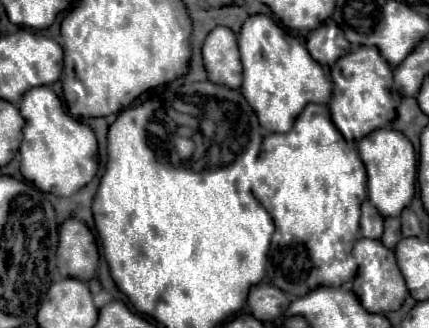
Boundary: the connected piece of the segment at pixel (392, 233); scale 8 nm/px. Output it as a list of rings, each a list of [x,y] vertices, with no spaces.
[[[388,217],[386,223],[384,223],[382,243],[384,243],[388,249],[394,249],[398,241],[400,241],[400,219],[398,219],[398,217]]]

